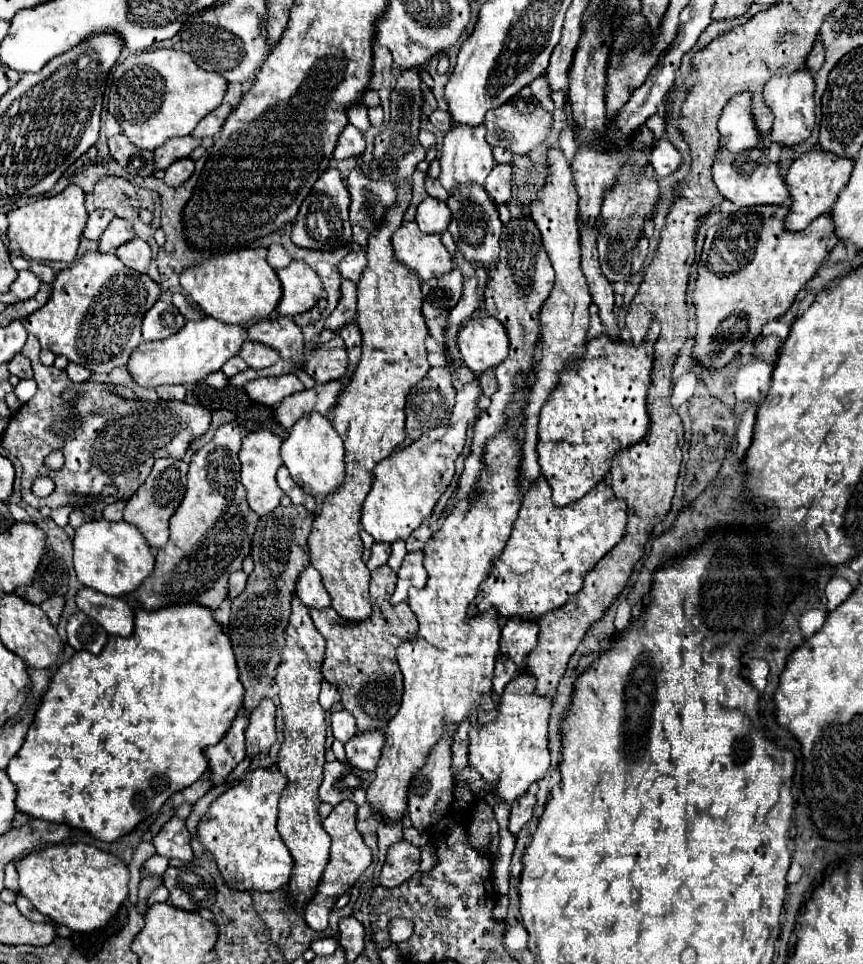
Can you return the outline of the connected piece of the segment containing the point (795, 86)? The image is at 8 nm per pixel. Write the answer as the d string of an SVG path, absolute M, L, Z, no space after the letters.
M807 67L797 69L793 73L777 71L777 75L773 79L769 79L769 83L765 85L765 101L769 103L769 107L775 115L775 121L773 121L773 127L771 127L771 139L775 143L797 145L811 135L811 131L815 127L813 93L815 93L815 79L813 79L813 73Z

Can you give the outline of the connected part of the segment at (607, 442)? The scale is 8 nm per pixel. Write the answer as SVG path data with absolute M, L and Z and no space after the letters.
M653 323L649 335L641 347L615 343L605 333L599 337L587 339L587 353L585 359L575 365L567 367L561 373L561 387L547 399L545 407L541 409L539 421L539 465L543 477L553 489L553 503L557 507L565 507L569 503L579 501L585 493L589 493L597 483L605 481L611 469L611 459L617 457L623 449L637 445L649 433L651 419L647 411L647 393L651 389L651 371L653 371L653 353L651 345L659 335L659 325Z

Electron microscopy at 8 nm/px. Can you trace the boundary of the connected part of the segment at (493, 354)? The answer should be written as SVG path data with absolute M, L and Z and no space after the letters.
M473 317L461 327L457 335L457 349L461 351L463 363L481 375L489 367L499 365L509 349L505 327L493 317Z

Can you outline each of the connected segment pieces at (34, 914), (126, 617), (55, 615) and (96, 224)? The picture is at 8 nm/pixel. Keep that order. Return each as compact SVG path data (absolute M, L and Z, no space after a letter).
M21 893L17 895L17 899L15 899L15 905L17 905L17 909L21 911L21 915L23 917L27 917L29 921L49 921L49 917L45 917L45 915L41 915Z
M83 587L75 597L75 605L111 635L131 635L133 631L133 609L125 599L107 597L91 587Z
M59 595L49 597L49 599L45 599L45 601L41 603L41 609L47 613L47 617L51 619L51 623L53 623L53 625L57 625L57 623L59 623L59 615L61 615L63 603L65 603L65 599L63 599L63 597L59 597Z
M93 209L89 211L89 219L87 219L87 227L83 231L83 237L87 239L99 239L103 235L103 231L107 229L109 221L115 217L113 211L107 211L107 209Z

